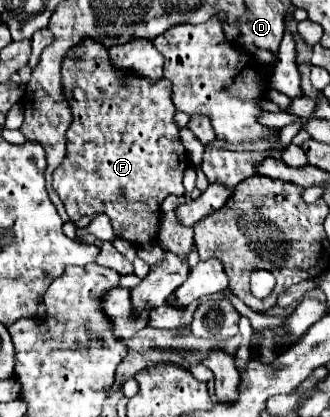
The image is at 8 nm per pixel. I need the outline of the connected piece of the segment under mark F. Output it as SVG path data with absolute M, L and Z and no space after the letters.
M84 39L80 45L68 51L68 57L62 65L64 93L72 107L74 121L68 127L68 149L62 165L54 171L54 191L62 199L70 221L80 217L94 219L98 213L110 217L114 235L130 243L150 243L160 233L160 205L168 195L186 195L182 185L184 169L188 167L186 149L178 137L178 125L174 121L174 103L170 81L160 79L156 83L142 77L124 75L120 85L118 73L112 69L108 59L108 49L92 39Z

